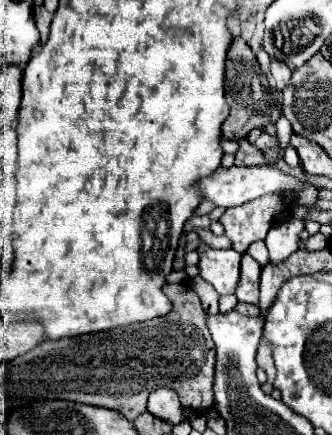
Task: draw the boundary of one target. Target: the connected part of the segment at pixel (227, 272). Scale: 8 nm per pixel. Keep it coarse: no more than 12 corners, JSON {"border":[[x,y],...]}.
{"border":[[208,248],[200,276],[218,294],[234,294],[240,276],[236,250]]}

